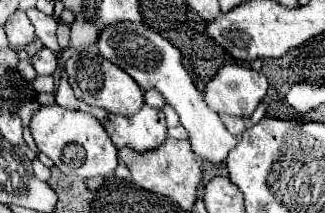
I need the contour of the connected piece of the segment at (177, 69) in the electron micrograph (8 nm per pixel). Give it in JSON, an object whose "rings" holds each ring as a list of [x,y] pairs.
{"rings":[[[125,20],[125,22],[105,26],[99,32],[97,48],[103,58],[107,58],[109,62],[113,62],[121,70],[125,70],[143,90],[155,88],[157,92],[161,92],[165,102],[175,108],[181,124],[187,128],[191,146],[193,146],[193,152],[197,158],[203,158],[209,162],[223,162],[227,158],[229,150],[237,144],[237,140],[235,140],[235,136],[231,136],[225,130],[219,114],[211,112],[205,106],[201,92],[193,86],[189,72],[181,64],[181,52],[171,42],[167,42],[161,34],[153,32],[151,28],[147,28],[143,24]]]}

